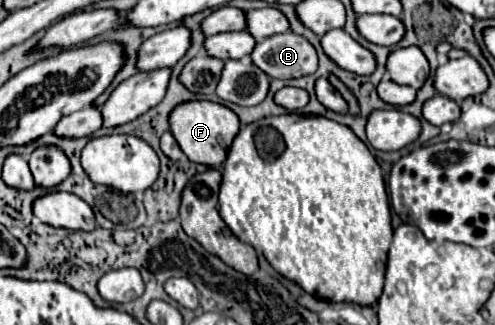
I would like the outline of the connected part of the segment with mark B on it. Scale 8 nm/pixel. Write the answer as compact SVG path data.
M292 31L266 37L250 57L272 79L304 77L318 69L318 55L312 43Z

